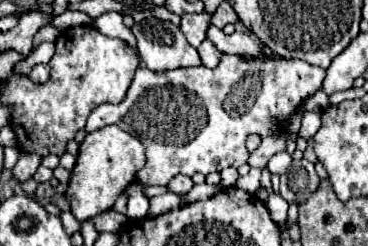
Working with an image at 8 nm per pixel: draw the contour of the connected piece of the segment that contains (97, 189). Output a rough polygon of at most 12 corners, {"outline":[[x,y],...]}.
{"outline":[[111,124],[87,134],[65,192],[83,222],[109,210],[145,166]]}

